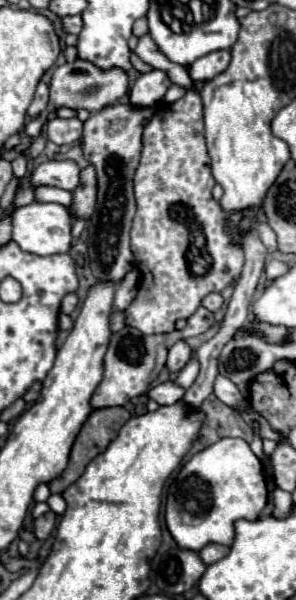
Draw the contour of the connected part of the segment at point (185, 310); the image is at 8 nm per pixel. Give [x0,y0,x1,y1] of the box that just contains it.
[124,91,244,335]

